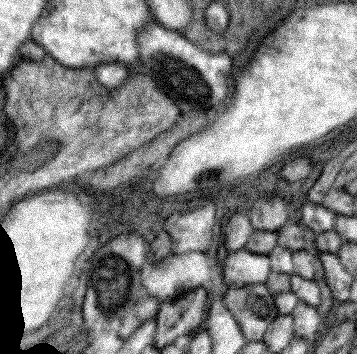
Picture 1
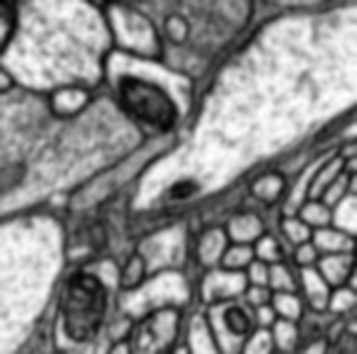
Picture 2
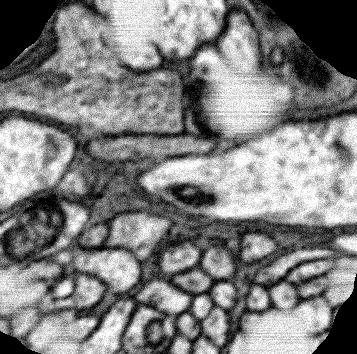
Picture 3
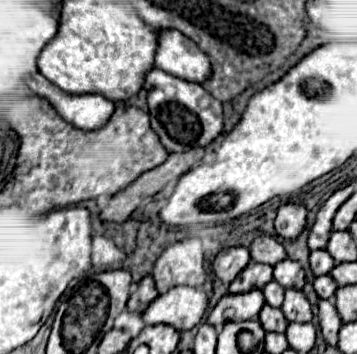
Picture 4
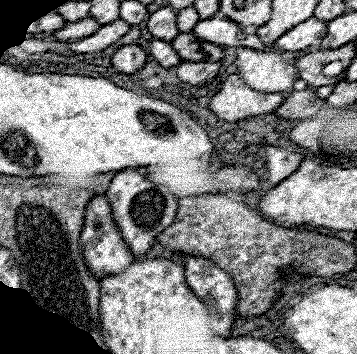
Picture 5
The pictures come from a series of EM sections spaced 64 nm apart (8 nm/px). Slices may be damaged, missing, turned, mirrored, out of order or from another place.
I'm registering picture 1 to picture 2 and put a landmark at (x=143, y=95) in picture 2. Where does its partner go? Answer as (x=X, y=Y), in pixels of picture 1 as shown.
(x=183, y=78)

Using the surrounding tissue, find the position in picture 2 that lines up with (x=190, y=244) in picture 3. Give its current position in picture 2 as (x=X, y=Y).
(x=220, y=228)

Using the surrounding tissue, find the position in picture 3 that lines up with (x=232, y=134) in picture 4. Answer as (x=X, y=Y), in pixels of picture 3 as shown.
(x=252, y=151)

